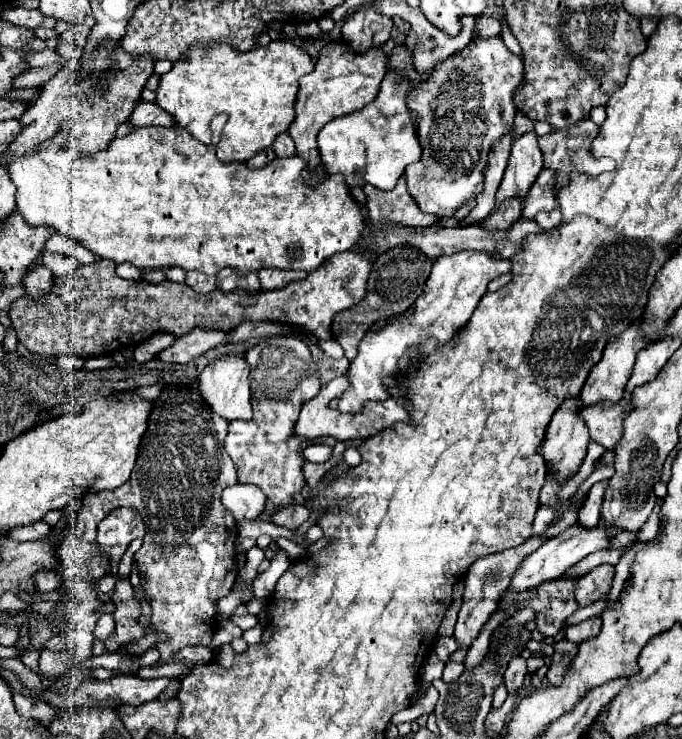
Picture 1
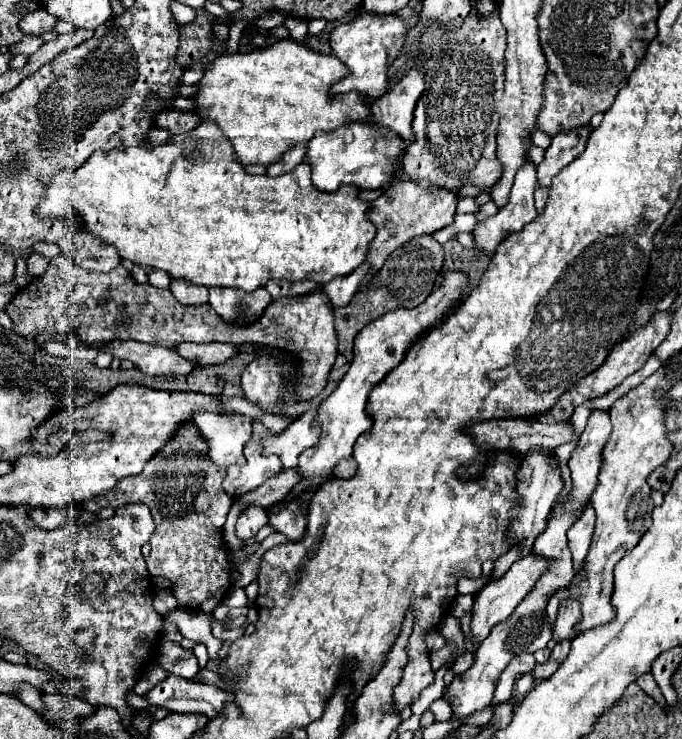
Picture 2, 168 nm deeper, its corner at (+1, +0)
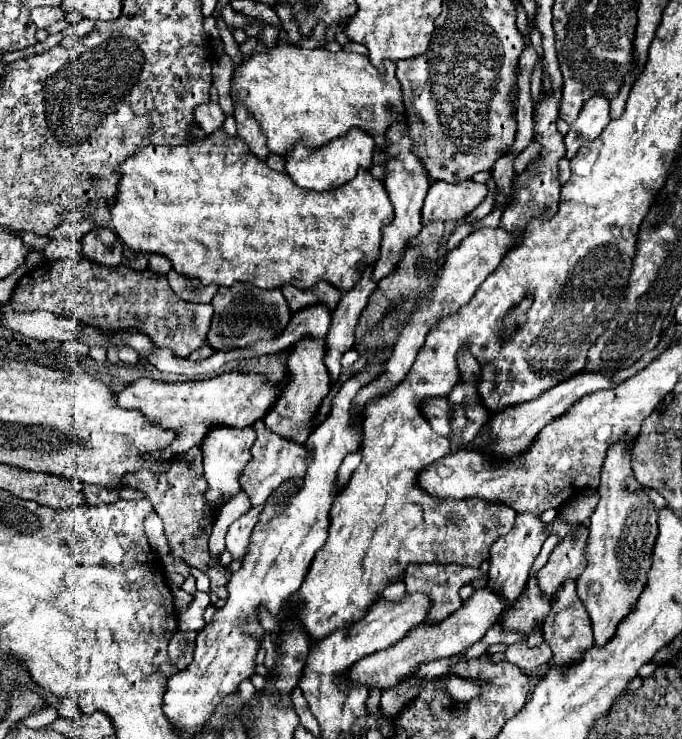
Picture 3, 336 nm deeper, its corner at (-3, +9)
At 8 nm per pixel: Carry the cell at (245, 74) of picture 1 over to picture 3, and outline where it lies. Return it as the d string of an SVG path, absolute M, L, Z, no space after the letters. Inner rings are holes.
M280 30L276 46L256 52L250 58L242 60L240 66L232 72L232 84L230 84L230 98L232 104L242 104L260 124L260 132L266 136L266 146L270 152L278 156L286 156L296 140L304 140L306 146L320 146L332 138L338 138L348 132L348 128L358 126L372 134L376 140L376 146L382 148L386 138L384 132L390 126L390 122L402 118L402 88L396 78L396 64L394 62L382 62L380 68L372 66L370 60L362 54L352 52L328 52L326 48L314 48L304 50L296 44L288 42L288 36L284 30Z

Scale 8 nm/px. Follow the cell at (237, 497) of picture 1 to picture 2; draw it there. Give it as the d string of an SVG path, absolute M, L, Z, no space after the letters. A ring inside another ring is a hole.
M246 507L242 511L242 515L236 521L236 535L240 541L248 541L250 537L256 537L256 533L268 523L268 515L266 509L262 507Z

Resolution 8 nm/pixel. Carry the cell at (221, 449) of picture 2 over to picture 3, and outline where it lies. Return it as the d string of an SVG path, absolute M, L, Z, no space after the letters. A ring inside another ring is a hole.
M212 426L208 430L208 434L202 440L202 452L204 452L204 478L208 482L208 490L206 490L206 502L212 504L214 508L210 510L210 518L218 516L218 508L222 502L228 502L232 496L236 496L240 492L240 484L238 484L238 476L242 474L244 466L252 460L250 456L250 448L254 444L256 438L256 430L254 426L246 426L246 428L232 428L232 426Z

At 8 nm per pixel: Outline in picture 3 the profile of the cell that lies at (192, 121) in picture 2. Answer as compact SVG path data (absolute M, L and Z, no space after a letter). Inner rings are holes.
M216 102L200 104L200 106L194 108L194 120L196 120L196 124L198 124L202 130L206 130L208 134L214 132L214 130L218 130L218 128L222 126L224 118L226 118L226 116L224 116L222 108L220 108Z

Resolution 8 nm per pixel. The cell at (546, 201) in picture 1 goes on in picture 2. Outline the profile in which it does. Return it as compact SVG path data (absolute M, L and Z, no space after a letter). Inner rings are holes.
M576 127L576 131L552 137L552 145L546 149L546 159L536 167L542 187L548 187L552 177L584 151L590 131L592 127Z

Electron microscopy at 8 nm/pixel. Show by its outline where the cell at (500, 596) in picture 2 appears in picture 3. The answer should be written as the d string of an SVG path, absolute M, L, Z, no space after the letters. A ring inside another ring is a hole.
M488 586L478 588L460 606L460 610L452 612L444 622L440 622L440 626L418 626L418 628L414 628L412 632L408 632L408 636L404 636L402 640L398 640L390 648L380 650L376 654L370 654L370 656L362 658L360 662L356 662L352 666L352 670L348 672L348 676L354 684L364 684L368 688L378 686L380 690L386 690L390 686L396 686L404 676L412 674L412 670L416 670L422 662L448 658L452 654L468 650L472 644L480 642L484 638L484 634L488 632L488 628L498 622L504 608L506 608L506 602L504 602L502 594L496 592L496 588L488 588Z

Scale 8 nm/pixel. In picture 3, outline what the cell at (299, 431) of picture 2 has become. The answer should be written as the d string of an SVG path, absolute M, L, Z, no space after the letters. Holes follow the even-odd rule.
M256 420L254 428L258 436L252 446L252 460L242 472L240 486L248 494L252 506L260 506L266 502L268 494L272 494L272 490L276 490L282 482L300 478L300 474L304 474L304 470L308 468L308 460L312 458L312 450L306 444L292 442L288 438L280 438L280 434L274 434L270 428L266 428L264 420Z

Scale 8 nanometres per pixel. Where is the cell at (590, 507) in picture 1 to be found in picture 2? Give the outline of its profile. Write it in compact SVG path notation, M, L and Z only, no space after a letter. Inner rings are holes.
M588 503L584 515L572 525L572 529L568 529L568 549L572 551L572 559L576 565L580 565L588 553L590 541L592 541L592 533L594 533L594 509Z

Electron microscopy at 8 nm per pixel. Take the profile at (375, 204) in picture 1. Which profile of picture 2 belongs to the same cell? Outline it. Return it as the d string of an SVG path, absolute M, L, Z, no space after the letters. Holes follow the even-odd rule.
M398 179L394 181L374 203L370 209L370 219L376 223L376 237L370 243L366 263L370 265L370 271L360 283L360 291L370 287L370 281L374 275L382 269L384 261L390 257L390 253L398 247L402 247L408 239L426 235L426 233L436 233L444 227L448 227L454 221L456 213L456 203L458 203L458 193L456 191L444 191L444 187L432 187L432 183L424 181L410 181L410 179ZM410 197L412 197L412 209L410 209Z

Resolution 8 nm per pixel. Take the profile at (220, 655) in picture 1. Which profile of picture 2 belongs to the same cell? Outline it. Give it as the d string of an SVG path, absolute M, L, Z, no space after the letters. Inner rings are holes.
M174 609L174 611L168 611L164 615L166 621L170 621L172 625L178 627L178 631L186 637L186 639L192 639L192 641L200 641L208 647L208 653L210 653L210 659L218 659L218 649L222 647L224 641L216 639L212 633L210 633L210 615L208 613L202 613L202 611L186 611L186 609Z

